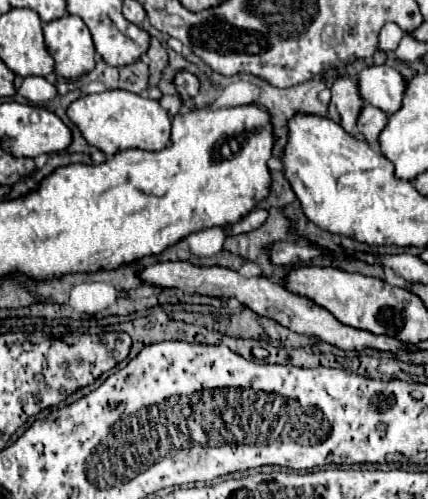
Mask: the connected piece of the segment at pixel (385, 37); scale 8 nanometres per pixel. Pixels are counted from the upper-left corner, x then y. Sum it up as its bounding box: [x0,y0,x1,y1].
[379,22,403,52]

